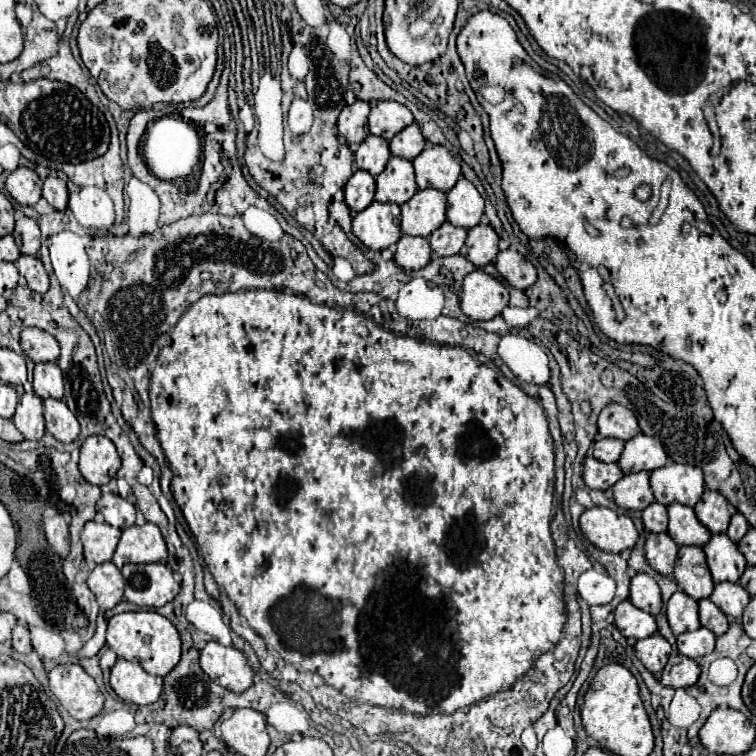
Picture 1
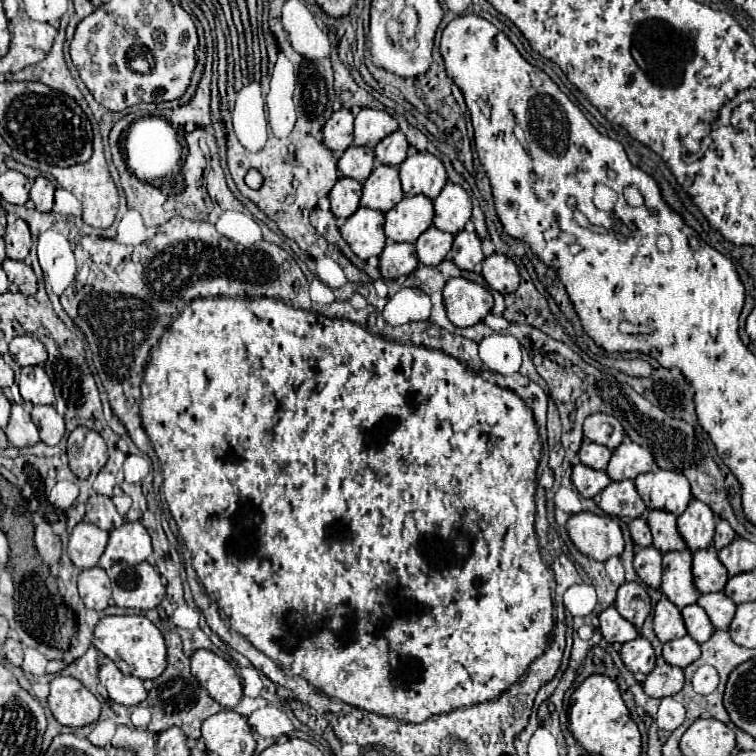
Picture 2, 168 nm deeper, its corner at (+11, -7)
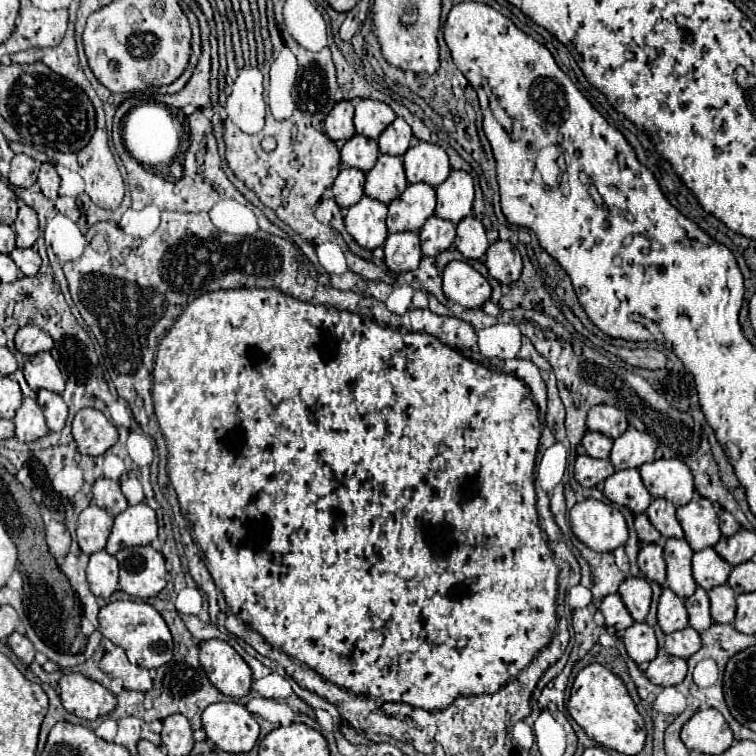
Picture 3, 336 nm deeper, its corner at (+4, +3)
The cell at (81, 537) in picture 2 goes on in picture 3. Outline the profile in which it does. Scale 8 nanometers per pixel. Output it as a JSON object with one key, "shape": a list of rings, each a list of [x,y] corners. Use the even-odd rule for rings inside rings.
{"shape":[[[94,501],[80,513],[80,519],[78,519],[78,529],[76,529],[76,535],[78,535],[78,545],[80,549],[86,553],[86,555],[92,555],[96,551],[102,551],[106,541],[108,541],[108,535],[110,535],[110,529],[112,529],[112,523],[114,523],[114,517],[98,507]]]}

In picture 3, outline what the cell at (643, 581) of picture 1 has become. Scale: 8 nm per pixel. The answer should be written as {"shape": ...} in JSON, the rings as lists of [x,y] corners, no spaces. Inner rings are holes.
{"shape":[[[626,577],[620,583],[618,589],[626,609],[630,611],[634,621],[644,621],[648,615],[648,607],[650,607],[650,597],[652,597],[652,589],[650,583],[640,579],[640,577]]]}

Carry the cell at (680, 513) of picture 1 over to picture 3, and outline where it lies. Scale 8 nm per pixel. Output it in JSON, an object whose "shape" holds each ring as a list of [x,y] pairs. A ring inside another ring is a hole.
{"shape":[[[652,499],[650,507],[646,509],[648,519],[664,537],[676,537],[682,539],[684,531],[676,519],[676,507],[666,499]]]}

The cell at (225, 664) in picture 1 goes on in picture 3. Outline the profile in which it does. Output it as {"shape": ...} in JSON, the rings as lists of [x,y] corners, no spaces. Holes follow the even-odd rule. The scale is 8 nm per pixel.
{"shape":[[[204,641],[200,645],[200,665],[220,693],[234,699],[246,697],[250,693],[252,671],[226,641]]]}

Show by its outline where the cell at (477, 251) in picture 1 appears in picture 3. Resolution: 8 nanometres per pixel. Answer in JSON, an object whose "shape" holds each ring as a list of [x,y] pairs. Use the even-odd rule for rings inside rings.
{"shape":[[[464,217],[458,223],[458,235],[456,235],[456,249],[466,259],[480,259],[488,249],[488,239],[484,225],[476,217]]]}

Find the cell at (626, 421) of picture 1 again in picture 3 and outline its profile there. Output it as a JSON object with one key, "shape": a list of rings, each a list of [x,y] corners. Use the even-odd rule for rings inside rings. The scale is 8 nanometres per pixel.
{"shape":[[[608,405],[592,407],[588,411],[586,425],[588,425],[590,431],[598,431],[598,433],[608,435],[612,439],[620,437],[628,427],[624,413],[620,409],[616,409],[616,407],[608,407]]]}

